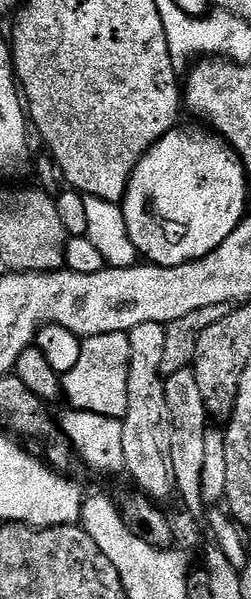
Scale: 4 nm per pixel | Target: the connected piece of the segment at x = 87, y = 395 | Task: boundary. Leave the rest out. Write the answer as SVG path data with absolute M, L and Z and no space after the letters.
M122 331L87 336L82 353L70 373L62 377L62 395L77 411L98 413L102 417L123 420L128 404L128 370L130 369L130 341Z

